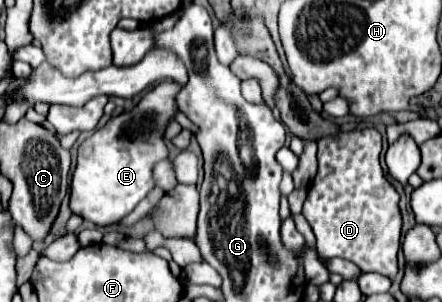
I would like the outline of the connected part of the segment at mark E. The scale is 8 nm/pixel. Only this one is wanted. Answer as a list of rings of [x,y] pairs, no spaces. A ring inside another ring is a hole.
[[[162,81],[158,83],[152,91],[148,91],[140,103],[130,109],[120,113],[118,117],[112,117],[106,127],[94,131],[78,149],[78,165],[72,175],[72,195],[70,195],[70,209],[84,217],[86,221],[92,221],[96,225],[112,225],[124,219],[128,213],[134,211],[134,207],[148,197],[148,193],[156,187],[152,169],[158,161],[168,159],[168,147],[164,143],[164,133],[168,123],[174,119],[178,113],[178,103],[176,95],[182,87],[174,81]]]

